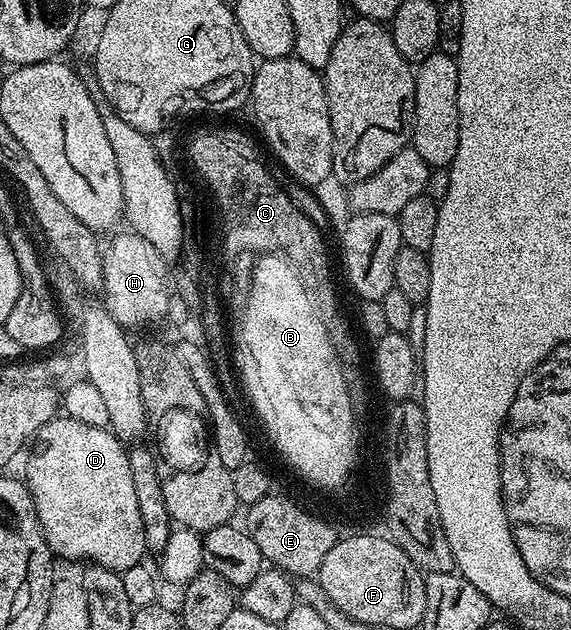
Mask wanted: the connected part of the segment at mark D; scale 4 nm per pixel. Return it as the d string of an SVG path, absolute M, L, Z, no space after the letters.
M57 415L38 432L40 450L28 461L26 484L46 543L57 558L69 557L79 563L95 563L121 574L126 567L145 560L148 544L142 525L138 495L134 495L134 475L130 475L128 449L119 437L108 429L86 427L73 417Z

